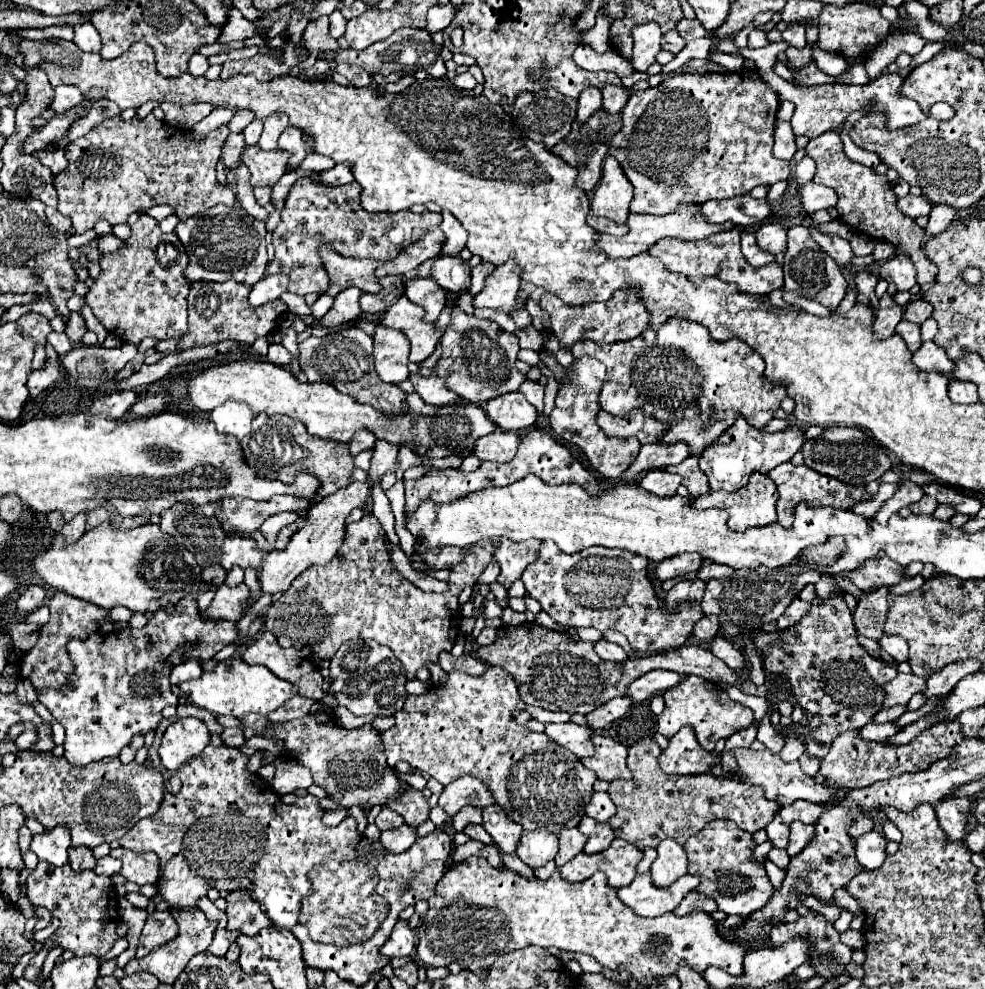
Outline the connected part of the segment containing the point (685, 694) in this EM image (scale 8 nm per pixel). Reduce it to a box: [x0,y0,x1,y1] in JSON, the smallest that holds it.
[657,676,753,752]

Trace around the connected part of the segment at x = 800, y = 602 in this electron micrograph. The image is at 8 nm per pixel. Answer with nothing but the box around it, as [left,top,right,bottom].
[763,584,817,632]

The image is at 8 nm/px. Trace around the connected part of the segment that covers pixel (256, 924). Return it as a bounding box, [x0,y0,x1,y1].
[227,891,271,936]

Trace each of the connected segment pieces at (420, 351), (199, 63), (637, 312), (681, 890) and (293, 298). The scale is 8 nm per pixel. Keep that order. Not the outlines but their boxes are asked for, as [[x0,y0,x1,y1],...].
[[379,296,441,364],[188,53,210,76],[541,290,649,348],[617,874,699,916],[280,292,311,316]]

